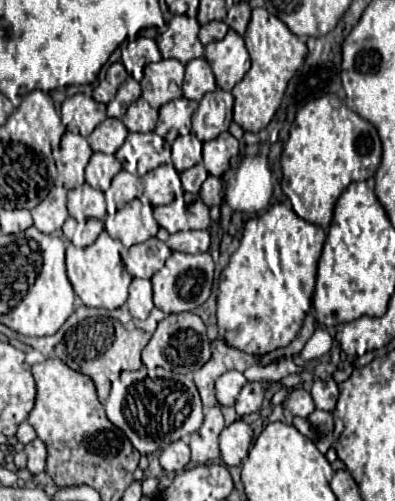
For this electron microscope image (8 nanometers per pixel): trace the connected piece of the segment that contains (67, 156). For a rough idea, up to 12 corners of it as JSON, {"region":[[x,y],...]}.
{"region":[[66,131],[53,151],[58,183],[74,189],[84,183],[92,149],[82,135]]}

